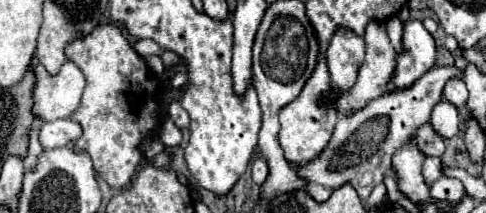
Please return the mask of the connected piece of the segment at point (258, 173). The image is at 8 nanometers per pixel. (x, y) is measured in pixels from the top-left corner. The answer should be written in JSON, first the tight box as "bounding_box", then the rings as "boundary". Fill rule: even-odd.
{"bounding_box":[252,157,268,185],"boundary":[[[258,157],[254,159],[252,163],[252,179],[256,185],[262,185],[268,177],[268,165],[266,165],[266,159],[264,157]]]}

